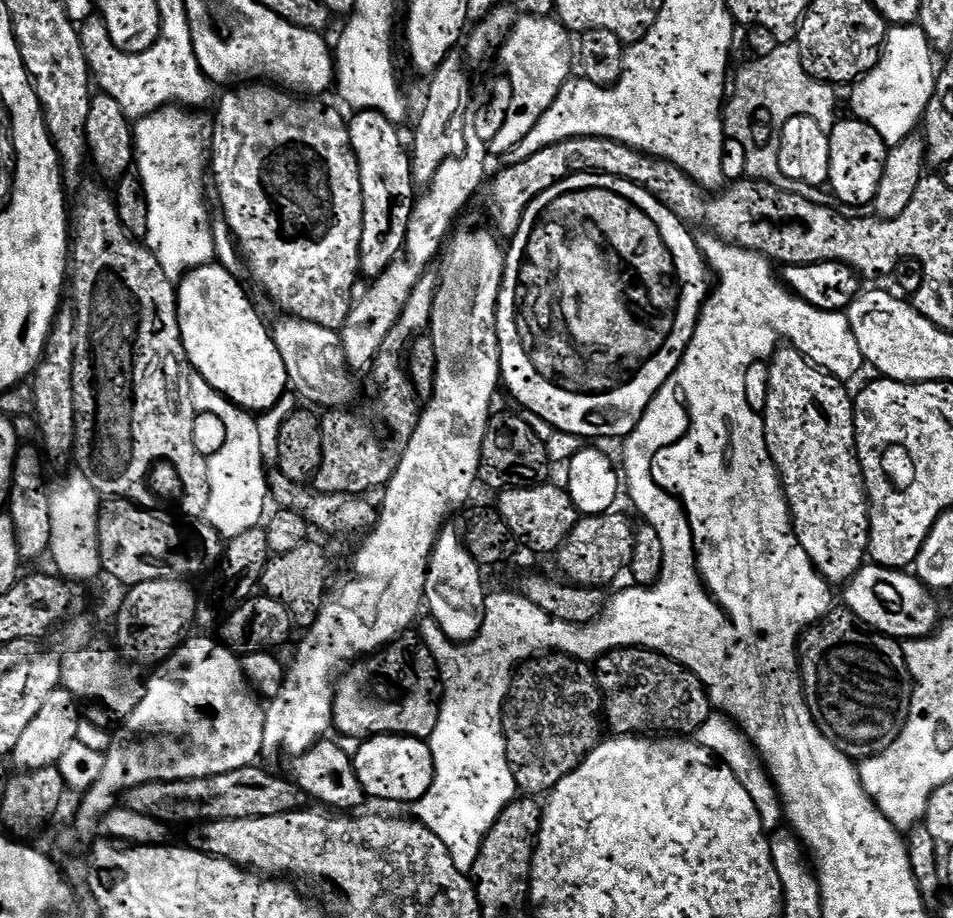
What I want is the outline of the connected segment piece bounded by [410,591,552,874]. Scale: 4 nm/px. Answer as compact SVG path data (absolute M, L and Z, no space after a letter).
M489 591L484 598L482 630L478 630L478 634L470 641L451 640L438 626L438 622L431 618L419 621L418 635L440 666L442 699L438 726L434 726L427 739L434 760L434 782L430 790L426 790L426 794L422 794L422 798L411 805L410 811L419 823L429 828L442 841L446 850L450 850L454 866L458 866L458 870L465 874L471 873L486 834L494 826L494 822L498 822L498 814L506 810L511 800L517 799L516 779L512 773L512 763L506 754L504 704L508 700L508 690L512 687L518 669L533 658L538 658L538 620L549 620L551 617L546 614L546 610L534 606L534 602L530 602L519 591Z

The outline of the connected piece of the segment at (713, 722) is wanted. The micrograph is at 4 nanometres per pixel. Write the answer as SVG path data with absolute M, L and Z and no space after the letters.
M714 712L708 716L706 722L695 732L694 739L696 743L702 745L704 749L710 750L717 759L722 760L730 770L734 771L738 782L742 783L747 794L753 799L765 832L771 834L785 823L784 803L780 801L778 790L774 786L767 768L764 767L759 752L753 746L752 740L728 716L721 712Z

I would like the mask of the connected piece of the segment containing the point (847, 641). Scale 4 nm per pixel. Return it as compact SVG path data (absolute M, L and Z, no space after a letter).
M836 610L812 625L798 645L800 678L804 697L816 723L835 737L835 742L853 761L867 760L870 753L886 750L908 724L912 705L912 675L904 657L904 646L895 636L883 636L860 623L851 612Z

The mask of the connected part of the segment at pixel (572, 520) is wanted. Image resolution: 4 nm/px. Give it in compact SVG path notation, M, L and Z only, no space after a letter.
M547 482L530 488L507 488L501 491L496 502L497 512L509 526L517 541L532 552L551 555L559 551L580 519L579 512L569 498L567 489Z

